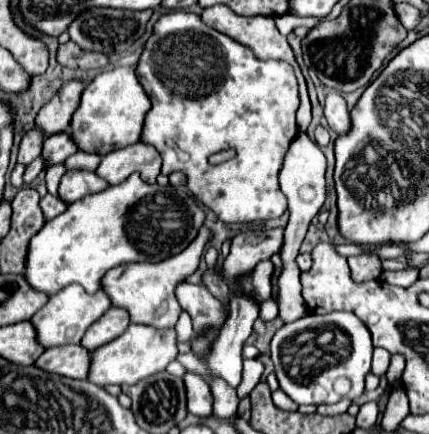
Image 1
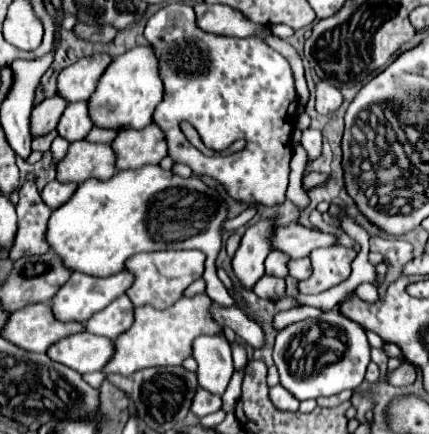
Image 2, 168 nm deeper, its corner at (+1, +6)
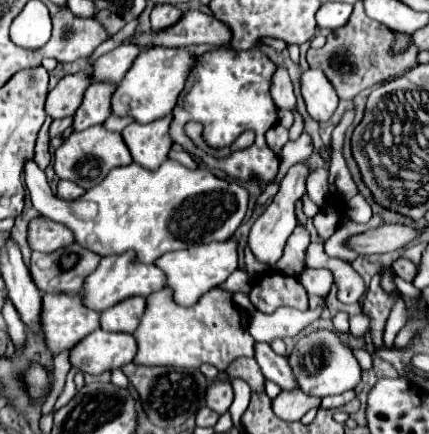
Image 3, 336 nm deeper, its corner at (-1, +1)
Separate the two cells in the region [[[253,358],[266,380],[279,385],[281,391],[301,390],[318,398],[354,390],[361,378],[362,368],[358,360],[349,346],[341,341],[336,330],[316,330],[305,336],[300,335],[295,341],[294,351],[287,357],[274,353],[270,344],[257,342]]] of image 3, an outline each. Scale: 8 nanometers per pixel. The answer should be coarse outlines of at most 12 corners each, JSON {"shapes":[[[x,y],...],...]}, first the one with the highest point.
{"shapes":[[[336,330],[295,341],[287,356],[300,390],[354,390],[362,368]],[[257,342],[253,358],[281,391],[300,390],[288,358]]]}

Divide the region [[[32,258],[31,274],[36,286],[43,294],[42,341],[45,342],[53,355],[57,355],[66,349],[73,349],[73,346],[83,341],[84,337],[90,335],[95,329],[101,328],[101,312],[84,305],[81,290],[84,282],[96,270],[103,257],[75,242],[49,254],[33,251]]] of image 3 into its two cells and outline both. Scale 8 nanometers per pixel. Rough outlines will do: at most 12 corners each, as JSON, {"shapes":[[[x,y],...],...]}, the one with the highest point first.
{"shapes":[[[75,242],[33,251],[42,294],[77,295],[103,257]],[[82,294],[42,296],[41,332],[53,355],[101,328]]]}

